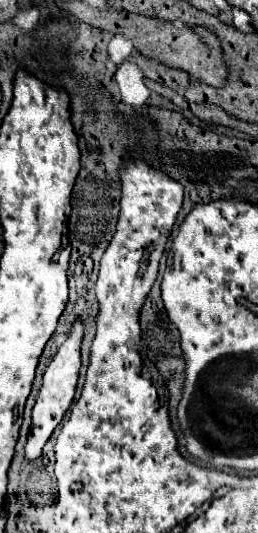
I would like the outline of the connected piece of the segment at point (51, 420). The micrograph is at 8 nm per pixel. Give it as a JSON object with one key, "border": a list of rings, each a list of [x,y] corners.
{"border":[[[75,322],[71,326],[69,338],[63,342],[59,352],[51,360],[51,364],[45,368],[41,390],[39,390],[39,396],[35,400],[35,406],[33,406],[31,436],[29,436],[27,444],[25,444],[25,462],[33,462],[35,458],[41,456],[41,450],[43,450],[45,442],[51,438],[53,430],[63,420],[63,414],[67,412],[67,408],[71,406],[71,400],[75,398],[75,388],[77,388],[77,378],[79,378],[79,368],[81,368],[81,354],[79,354],[81,340],[83,340],[83,324]]]}

